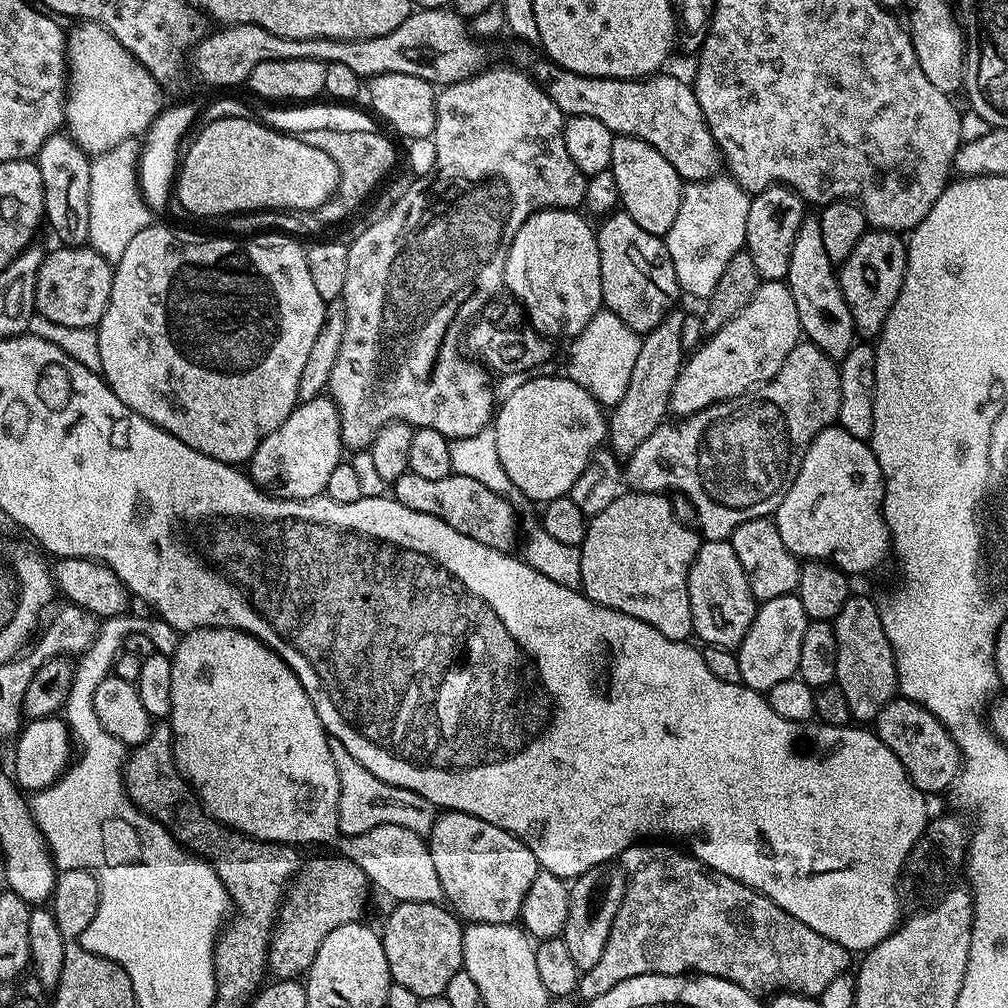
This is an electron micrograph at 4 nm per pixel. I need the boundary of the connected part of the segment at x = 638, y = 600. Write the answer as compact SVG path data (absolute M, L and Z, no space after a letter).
M628 490L623 496L614 498L614 502L610 502L602 514L591 517L586 538L579 546L582 558L580 588L596 604L618 610L622 614L630 614L630 618L638 618L654 626L654 630L666 634L666 638L687 641L693 635L688 575L702 540L695 527L687 528L676 517L668 500L671 499L659 492Z

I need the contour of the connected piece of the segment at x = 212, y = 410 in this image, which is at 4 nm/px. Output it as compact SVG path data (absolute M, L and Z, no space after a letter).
M153 222L148 227L138 230L138 234L134 234L134 238L130 238L130 242L123 245L119 249L119 252L120 261L118 259L115 261L112 273L110 302L106 306L106 314L102 314L100 323L96 328L96 333L98 334L98 354L100 355L100 375L104 377L105 382L110 386L110 390L114 390L114 394L118 394L118 398L122 398L122 402L126 402L126 406L130 406L130 410L134 414L138 414L142 418L154 422L154 426L158 426L170 434L174 434L174 438L178 438L178 442L186 442L186 446L190 446L194 450L198 450L218 462L240 466L245 462L251 461L254 450L258 450L258 446L262 440L274 430L278 430L278 426L282 426L282 422L286 422L286 418L290 418L290 414L296 409L298 403L298 384L302 382L302 372L306 370L306 358L310 358L310 350L313 349L314 341L318 338L318 330L322 330L322 326L324 325L326 301L318 294L318 289L314 287L314 281L310 279L310 266L306 266L305 245L303 243L300 245L298 241L291 240L288 236L279 236L276 232L268 232L265 236L252 236L249 240L203 240L196 232L179 232L176 228L167 228L164 224Z

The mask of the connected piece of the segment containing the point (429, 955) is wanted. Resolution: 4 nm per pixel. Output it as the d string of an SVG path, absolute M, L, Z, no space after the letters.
M399 902L395 905L396 908L384 920L384 928L382 927L382 939L384 949L386 950L386 962L390 966L390 974L395 983L408 987L414 994L418 994L421 1000L426 998L434 998L435 996L443 996L450 978L454 978L454 974L462 971L464 959L462 958L462 934L464 933L464 924L458 919L455 912L449 910L443 903L431 904L430 902Z

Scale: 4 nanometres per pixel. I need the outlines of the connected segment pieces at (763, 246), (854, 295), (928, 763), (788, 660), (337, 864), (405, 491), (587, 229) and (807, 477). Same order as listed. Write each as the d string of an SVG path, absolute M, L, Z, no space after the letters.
M773 184L751 197L744 248L750 254L761 281L784 280L787 277L790 270L790 250L794 250L794 238L805 215L805 200L793 188L785 188L783 184Z
M869 230L865 232L864 237L858 242L858 246L854 246L854 250L850 250L850 256L844 260L843 264L839 265L840 289L846 298L846 302L850 306L850 314L854 318L857 333L861 337L879 337L882 326L886 322L886 318L890 314L890 310L894 306L898 294L902 290L902 282L904 281L907 265L908 245L905 237L894 232L886 232L883 230Z
M893 698L876 715L874 731L878 739L896 755L898 762L902 762L919 792L944 792L955 785L962 767L960 747L956 745L946 726L942 726L942 722L938 722L934 714L930 714L930 710L913 700Z
M799 595L763 601L756 609L754 622L750 622L750 630L746 630L746 638L742 638L739 648L735 649L738 667L744 675L743 683L752 687L755 692L767 694L771 688L778 686L778 682L793 679L800 671L798 654L808 621Z
M337 858L320 860L317 864L305 863L280 902L280 914L268 941L267 971L278 980L303 977L326 934L338 930L338 926L357 923L363 917L360 915L368 908L368 892L366 874L362 874L354 862Z
M407 471L402 474L402 478L394 481L394 498L402 502L402 506L410 506L410 510L418 510L442 518L442 522L454 526L454 530L499 552L511 553L515 549L512 548L515 544L517 547L516 512L512 509L511 499L482 486L482 482L474 482L474 478L453 474L435 480L421 478L419 474Z
M571 208L540 209L526 218L526 222L522 222L522 230L514 234L514 242L510 242L510 254L506 254L504 288L517 296L513 297L522 305L530 327L549 338L577 336L579 332L586 330L586 322L590 322L594 314L602 311L602 270L598 258L596 228L588 225L587 215L584 217L579 216L580 214Z
M839 426L821 430L814 438L814 442L810 442L810 450L806 450L806 458L802 458L802 466L798 470L786 498L782 498L782 502L776 507L774 519L778 534L782 534L782 542L786 542L786 550L790 550L798 558L831 562L843 572L847 572L849 577L852 578L862 575L863 572L872 572L875 568L882 567L884 559L887 556L889 559L892 552L892 535L888 533L888 523L884 521L884 479L882 478L882 470L878 466L878 458L874 458L871 443L854 438L854 434L850 434L845 428Z

